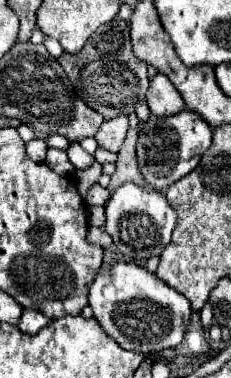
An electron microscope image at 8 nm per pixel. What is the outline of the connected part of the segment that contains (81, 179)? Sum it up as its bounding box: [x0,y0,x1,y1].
[76,162,102,198]

